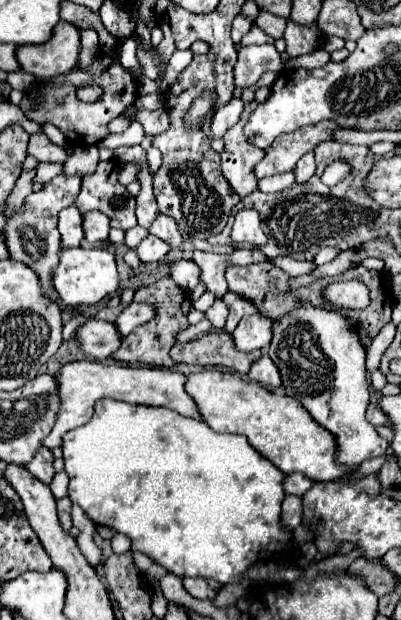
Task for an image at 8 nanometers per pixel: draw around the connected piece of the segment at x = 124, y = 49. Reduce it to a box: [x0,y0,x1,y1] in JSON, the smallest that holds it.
[118,36,142,78]

